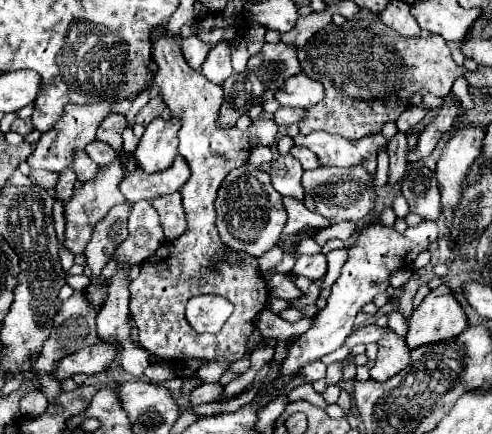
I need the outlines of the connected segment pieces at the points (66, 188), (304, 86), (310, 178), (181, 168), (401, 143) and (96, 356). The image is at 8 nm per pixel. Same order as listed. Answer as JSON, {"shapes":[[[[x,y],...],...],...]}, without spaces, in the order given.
{"shapes":[[[[66,168],[60,178],[58,178],[58,184],[54,186],[54,192],[56,192],[56,202],[60,202],[62,206],[72,198],[72,192],[74,192],[74,182],[76,182],[76,174],[72,168]]],[[[296,74],[284,82],[284,86],[274,96],[282,106],[310,108],[324,98],[324,90],[320,82],[306,78],[306,74]]],[[[354,166],[354,168],[316,168],[316,170],[308,170],[304,172],[302,184],[304,190],[314,196],[318,214],[332,218],[334,222],[342,222],[342,220],[354,220],[354,222],[362,222],[372,210],[374,210],[374,192],[372,192],[372,182],[374,178],[362,168],[362,166]]],[[[176,156],[172,166],[162,172],[146,174],[136,166],[134,174],[126,174],[120,190],[126,196],[130,204],[140,202],[140,200],[154,200],[160,198],[162,194],[172,194],[178,192],[184,182],[190,178],[190,168],[182,156]]],[[[398,132],[390,142],[388,142],[388,156],[390,156],[390,172],[388,172],[388,186],[394,186],[406,172],[406,156],[408,156],[408,144],[406,144],[406,134]]],[[[98,338],[98,342],[94,346],[82,348],[78,352],[62,358],[58,368],[54,370],[54,378],[62,380],[62,378],[68,378],[78,372],[82,372],[82,374],[106,372],[116,356],[118,356],[118,346],[114,346],[114,342],[102,342]]]]}

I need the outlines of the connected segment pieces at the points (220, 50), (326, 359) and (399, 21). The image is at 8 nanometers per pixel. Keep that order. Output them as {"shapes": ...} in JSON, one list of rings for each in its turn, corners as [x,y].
{"shapes":[[[[220,42],[218,46],[214,46],[206,58],[206,62],[202,64],[202,74],[208,82],[214,84],[224,84],[226,78],[232,76],[232,66],[230,66],[230,44],[228,42]]],[[[342,345],[340,348],[338,348],[334,352],[327,354],[326,356],[323,356],[320,360],[325,365],[329,365],[329,364],[336,362],[336,361],[342,361],[348,355],[350,355],[350,353],[351,353],[351,350],[347,346]]],[[[390,2],[386,6],[386,10],[382,12],[382,22],[390,28],[394,28],[398,34],[402,36],[420,36],[420,26],[414,20],[414,16],[410,14],[410,6],[404,2]]]]}

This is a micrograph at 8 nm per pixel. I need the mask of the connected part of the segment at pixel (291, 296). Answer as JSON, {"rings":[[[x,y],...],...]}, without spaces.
{"rings":[[[274,274],[266,284],[268,284],[270,296],[274,296],[274,298],[286,300],[290,304],[296,304],[302,298],[302,292],[296,288],[292,276],[288,276],[288,274]]]}

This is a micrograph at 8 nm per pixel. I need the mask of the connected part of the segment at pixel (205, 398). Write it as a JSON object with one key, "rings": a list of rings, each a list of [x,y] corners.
{"rings":[[[218,382],[216,384],[202,384],[190,394],[190,406],[204,404],[204,402],[214,402],[222,394],[222,390],[224,390],[224,386],[218,384]]]}

